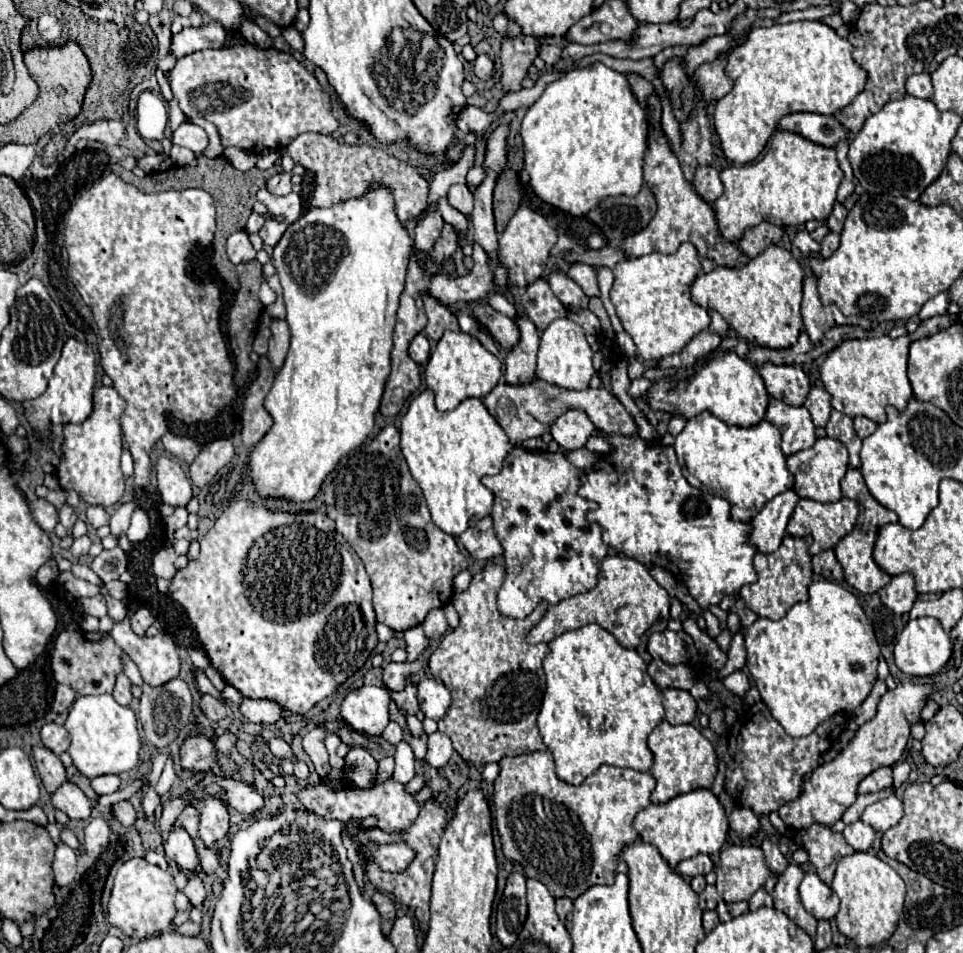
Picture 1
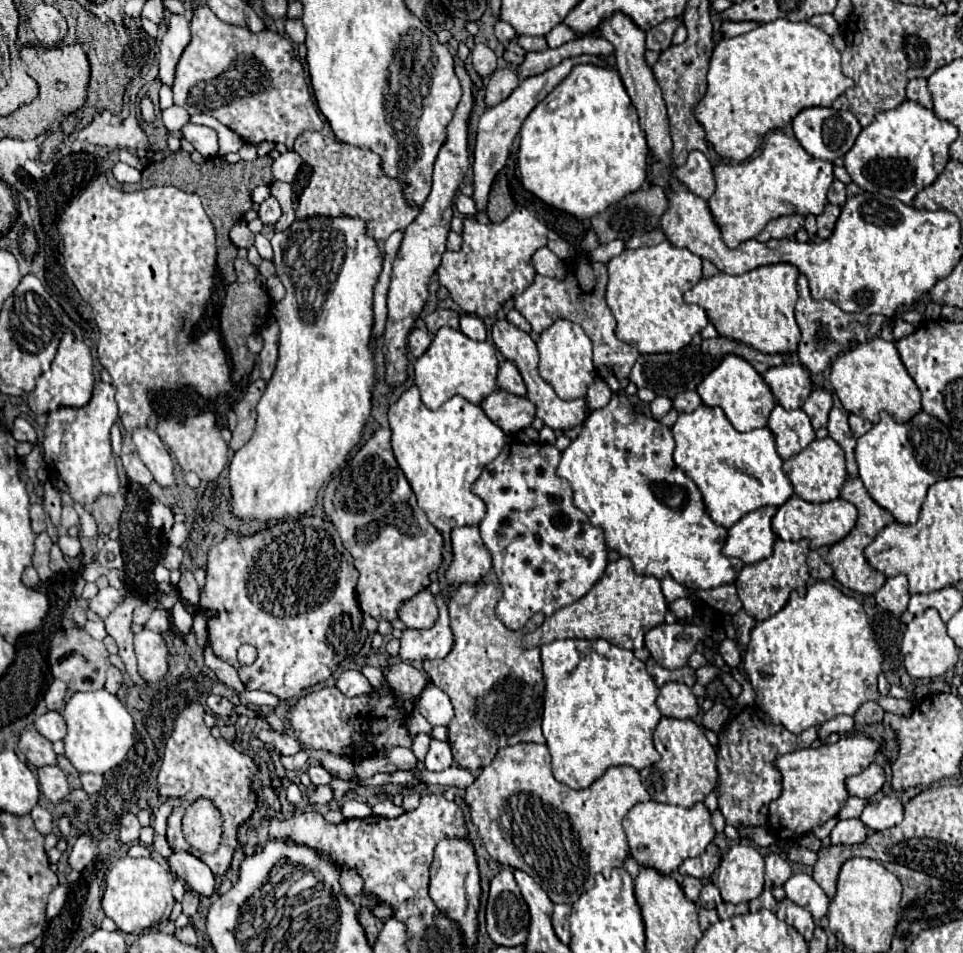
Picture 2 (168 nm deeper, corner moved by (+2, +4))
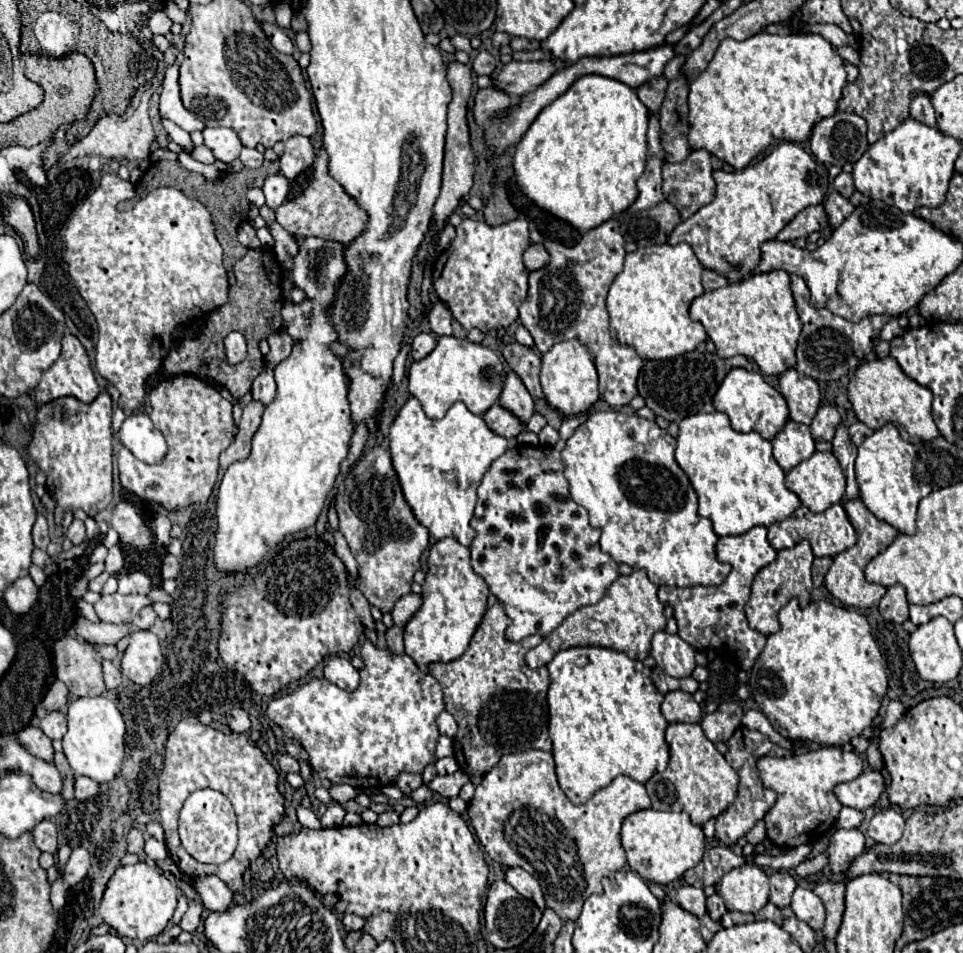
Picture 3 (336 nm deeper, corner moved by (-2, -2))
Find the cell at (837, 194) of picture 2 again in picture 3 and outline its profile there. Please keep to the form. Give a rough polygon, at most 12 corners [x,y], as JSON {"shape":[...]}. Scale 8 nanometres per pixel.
{"shape":[[841,172],[833,180],[833,190],[851,198],[855,192],[851,174]]}

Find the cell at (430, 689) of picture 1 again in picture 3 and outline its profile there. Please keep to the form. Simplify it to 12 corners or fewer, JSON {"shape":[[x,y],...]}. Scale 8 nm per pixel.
{"shape":[[449,712],[437,718],[439,732],[453,738],[457,722]]}

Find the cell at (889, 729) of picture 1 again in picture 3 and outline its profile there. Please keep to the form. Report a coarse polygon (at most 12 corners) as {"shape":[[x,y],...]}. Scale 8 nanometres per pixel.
{"shape":[[825,746],[757,770],[777,802],[763,818],[779,848],[817,842],[857,778],[857,752]]}

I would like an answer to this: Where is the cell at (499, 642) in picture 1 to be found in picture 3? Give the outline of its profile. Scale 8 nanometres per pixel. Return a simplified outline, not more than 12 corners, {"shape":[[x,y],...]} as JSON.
{"shape":[[487,608],[467,652],[429,664],[461,770],[551,750],[547,668]]}

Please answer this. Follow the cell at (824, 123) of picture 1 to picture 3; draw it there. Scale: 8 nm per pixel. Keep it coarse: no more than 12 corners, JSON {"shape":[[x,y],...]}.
{"shape":[[835,112],[815,124],[811,152],[825,166],[855,164],[867,122]]}

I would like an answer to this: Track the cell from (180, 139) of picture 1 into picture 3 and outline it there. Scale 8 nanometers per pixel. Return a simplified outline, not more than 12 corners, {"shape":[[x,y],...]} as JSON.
{"shape":[[205,128],[205,146],[225,164],[243,148],[237,132]]}

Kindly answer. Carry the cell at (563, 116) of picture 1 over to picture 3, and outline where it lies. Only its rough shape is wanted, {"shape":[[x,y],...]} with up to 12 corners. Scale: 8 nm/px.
{"shape":[[581,76],[513,154],[517,184],[579,232],[645,172],[633,88]]}

